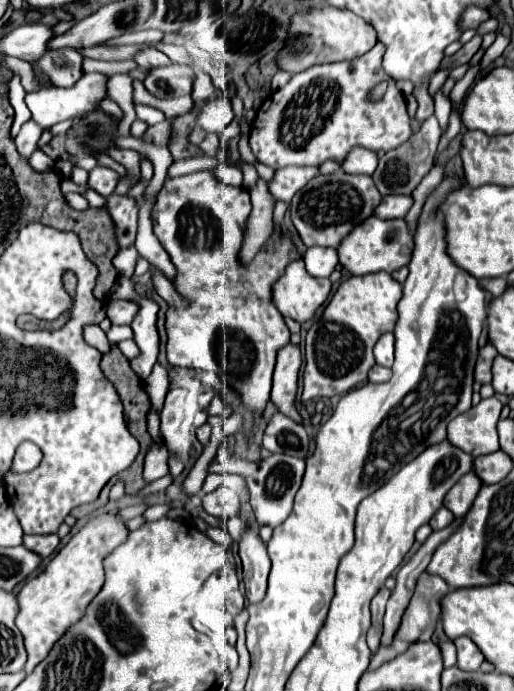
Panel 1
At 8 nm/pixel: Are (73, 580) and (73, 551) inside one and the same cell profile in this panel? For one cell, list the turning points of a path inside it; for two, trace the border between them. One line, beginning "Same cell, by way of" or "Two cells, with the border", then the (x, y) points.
Same cell, by way of (75, 568)

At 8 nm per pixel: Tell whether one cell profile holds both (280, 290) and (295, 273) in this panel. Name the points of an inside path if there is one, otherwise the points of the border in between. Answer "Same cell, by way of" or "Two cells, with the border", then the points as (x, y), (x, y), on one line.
Same cell, by way of (280, 287)

